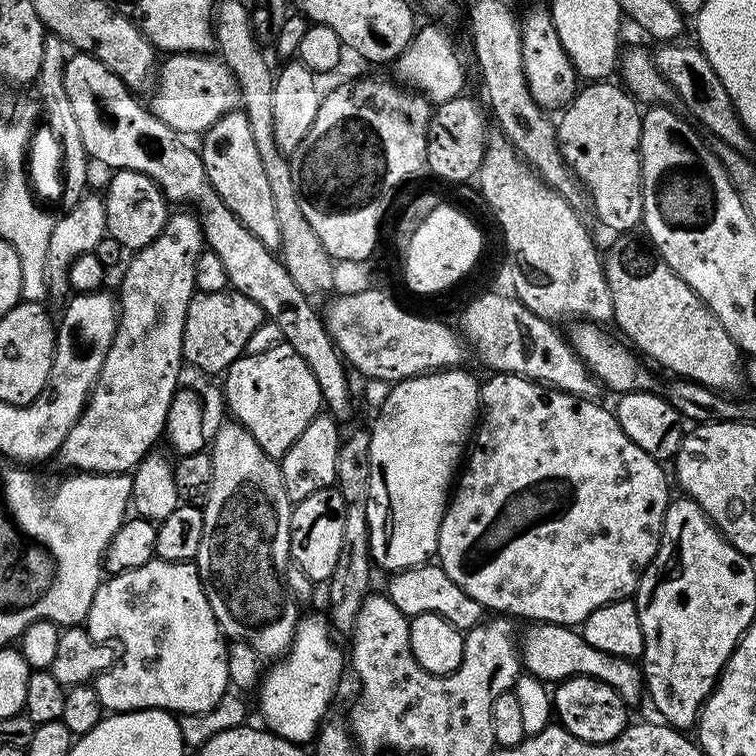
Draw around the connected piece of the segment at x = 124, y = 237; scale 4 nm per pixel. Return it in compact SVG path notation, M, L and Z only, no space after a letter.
M122 168L109 176L112 177L108 180L108 192L103 193L108 219L107 235L114 237L125 250L142 249L162 234L170 215L170 201L146 174Z

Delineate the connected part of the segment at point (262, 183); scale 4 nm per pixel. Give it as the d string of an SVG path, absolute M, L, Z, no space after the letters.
M243 110L227 112L219 122L203 133L198 151L204 160L204 169L208 175L208 181L214 186L218 198L231 210L250 230L252 234L261 240L267 248L273 250L280 246L280 227L278 226L278 210L274 210L274 194L270 194L270 181L266 178L266 170L262 158L258 154L258 146L254 142L254 134L250 130L250 122Z

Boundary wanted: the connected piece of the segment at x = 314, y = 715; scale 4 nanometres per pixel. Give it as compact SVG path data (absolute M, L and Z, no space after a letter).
M301 615L296 621L296 632L292 635L292 643L288 645L287 652L283 653L275 661L272 669L270 667L263 673L258 685L260 692L260 712L264 715L263 723L267 731L275 736L280 736L291 744L307 745L320 731L321 724L329 715L328 707L332 704L332 699L336 696L336 687L340 684L340 675L346 672L346 656L340 653L340 648L336 645L337 637L330 627L327 615L304 616Z

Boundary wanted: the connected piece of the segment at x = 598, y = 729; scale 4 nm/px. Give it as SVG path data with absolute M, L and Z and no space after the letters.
M574 676L561 680L551 693L551 703L560 727L582 742L605 744L622 735L630 723L630 708L618 691L596 677Z

